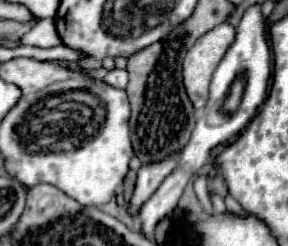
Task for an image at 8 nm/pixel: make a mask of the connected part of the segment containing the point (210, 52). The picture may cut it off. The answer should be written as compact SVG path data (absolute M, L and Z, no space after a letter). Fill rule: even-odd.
M221 23L201 35L187 51L183 61L183 83L195 109L203 109L207 103L209 81L225 51L235 39L235 27Z

